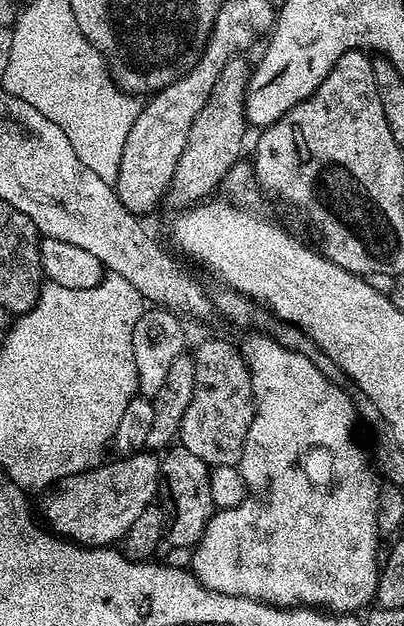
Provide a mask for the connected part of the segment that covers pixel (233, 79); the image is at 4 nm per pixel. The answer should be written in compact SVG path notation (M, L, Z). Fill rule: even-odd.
M239 55L224 63L216 79L216 87L212 87L212 95L208 95L204 107L200 107L200 115L192 119L188 143L184 143L180 163L166 189L165 204L193 207L207 200L213 194L210 192L225 182L230 168L239 164L242 140L246 137L246 129L248 130L246 94L252 72L251 66L249 64L246 66L244 58L245 56Z

